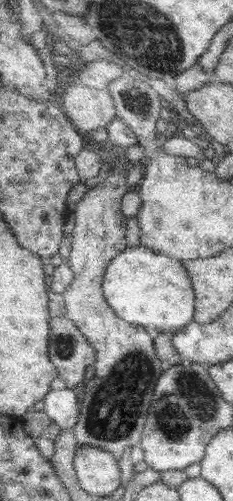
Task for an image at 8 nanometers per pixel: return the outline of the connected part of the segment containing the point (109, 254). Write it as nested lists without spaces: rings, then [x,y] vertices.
[[[101,128],[91,133],[90,137],[100,146],[100,151],[111,164],[108,178],[89,190],[85,197],[78,203],[75,210],[76,227],[74,239],[72,240],[72,251],[69,264],[76,273],[73,285],[63,294],[66,301],[67,315],[75,320],[79,329],[89,338],[89,341],[97,348],[98,362],[93,367],[90,378],[86,381],[86,390],[82,399],[82,414],[79,423],[75,427],[76,435],[81,445],[94,446],[109,451],[120,461],[133,446],[141,446],[144,439],[144,431],[150,409],[154,405],[154,395],[159,380],[163,375],[162,359],[158,356],[158,347],[154,337],[151,337],[150,329],[133,325],[125,321],[115,311],[115,308],[107,299],[103,282],[106,278],[108,267],[113,260],[121,255],[127,248],[127,218],[125,215],[123,200],[124,195],[134,188],[129,184],[129,167],[132,165],[127,161],[123,151],[111,146],[110,131]]]

